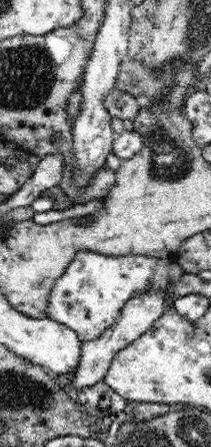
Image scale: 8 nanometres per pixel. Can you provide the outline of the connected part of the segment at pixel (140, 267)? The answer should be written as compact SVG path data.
M79 250L71 259L61 278L54 282L50 291L49 303L47 303L46 316L68 326L74 330L81 342L96 341L120 315L124 306L132 300L132 297L145 295L148 291L163 290L171 285L173 278L185 278L188 272L181 268L174 259L157 259L151 255L105 255L93 250Z

